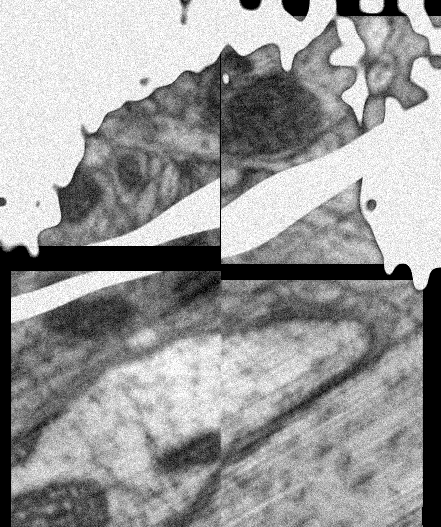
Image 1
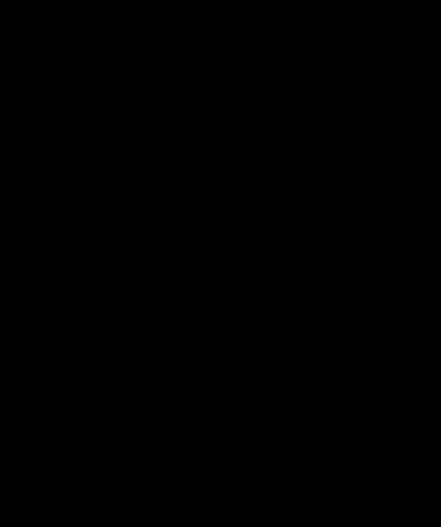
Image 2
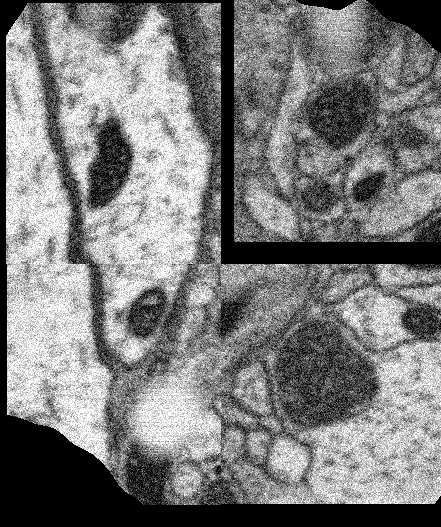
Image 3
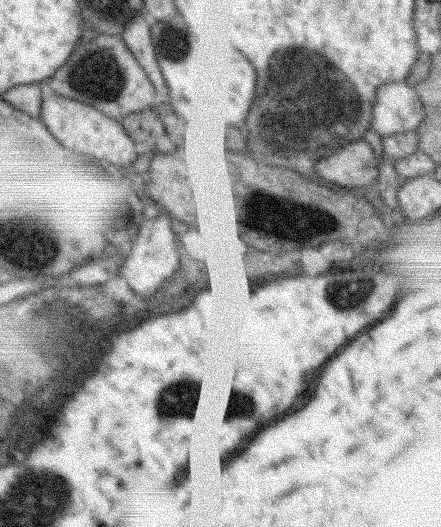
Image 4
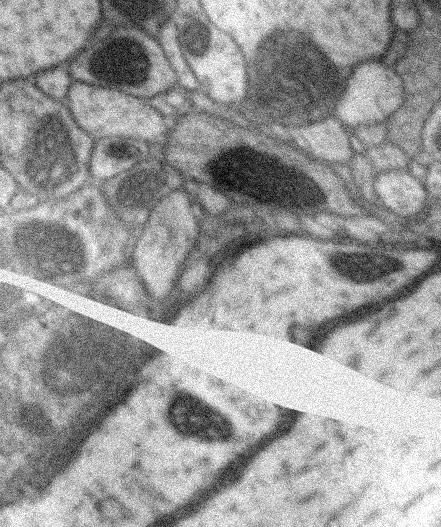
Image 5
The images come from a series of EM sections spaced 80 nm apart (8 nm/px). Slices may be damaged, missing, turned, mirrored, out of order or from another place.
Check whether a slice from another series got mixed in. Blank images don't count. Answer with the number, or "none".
none

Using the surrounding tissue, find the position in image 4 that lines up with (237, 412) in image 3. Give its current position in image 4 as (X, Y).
(389, 172)

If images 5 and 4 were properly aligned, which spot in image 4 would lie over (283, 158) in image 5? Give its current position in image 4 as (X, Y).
(294, 189)

